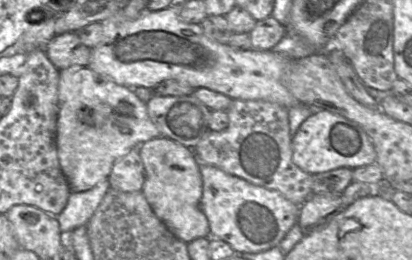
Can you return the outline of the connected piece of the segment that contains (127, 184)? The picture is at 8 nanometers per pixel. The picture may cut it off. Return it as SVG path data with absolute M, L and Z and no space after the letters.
M138 148L131 149L115 162L107 180L111 189L121 192L142 191L145 169Z

